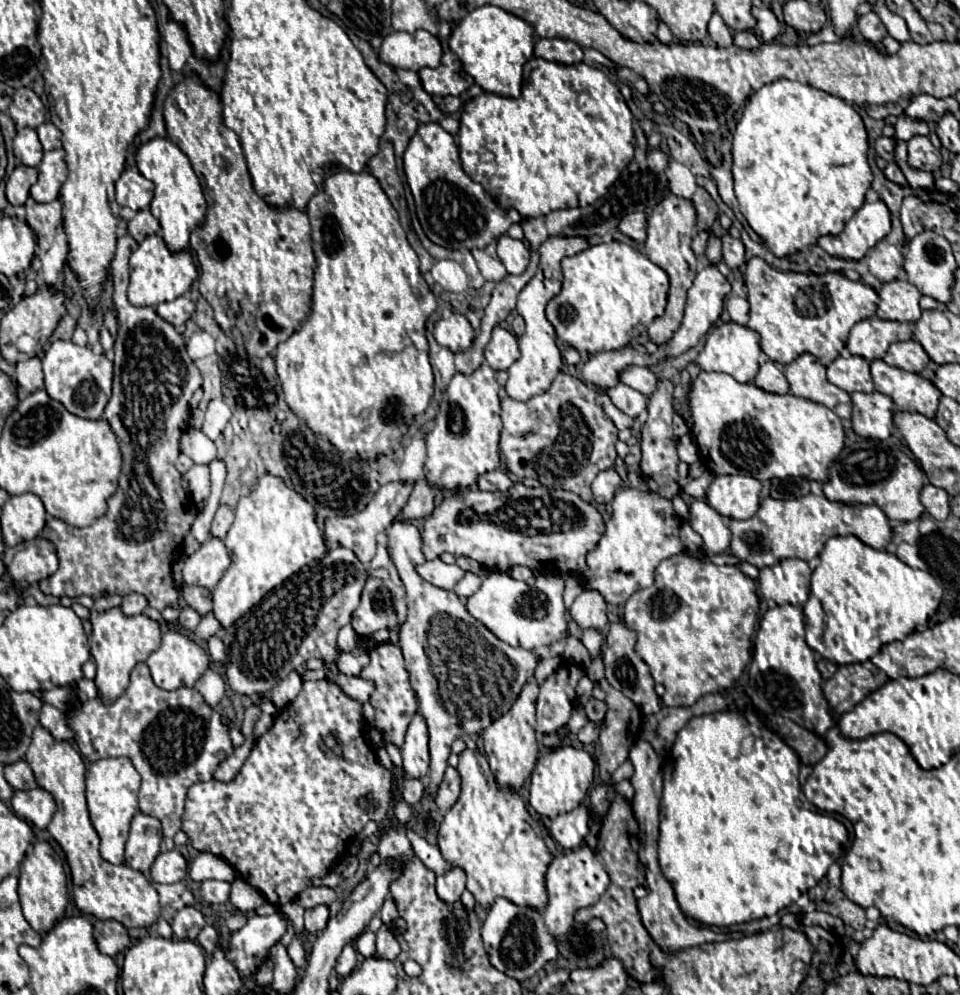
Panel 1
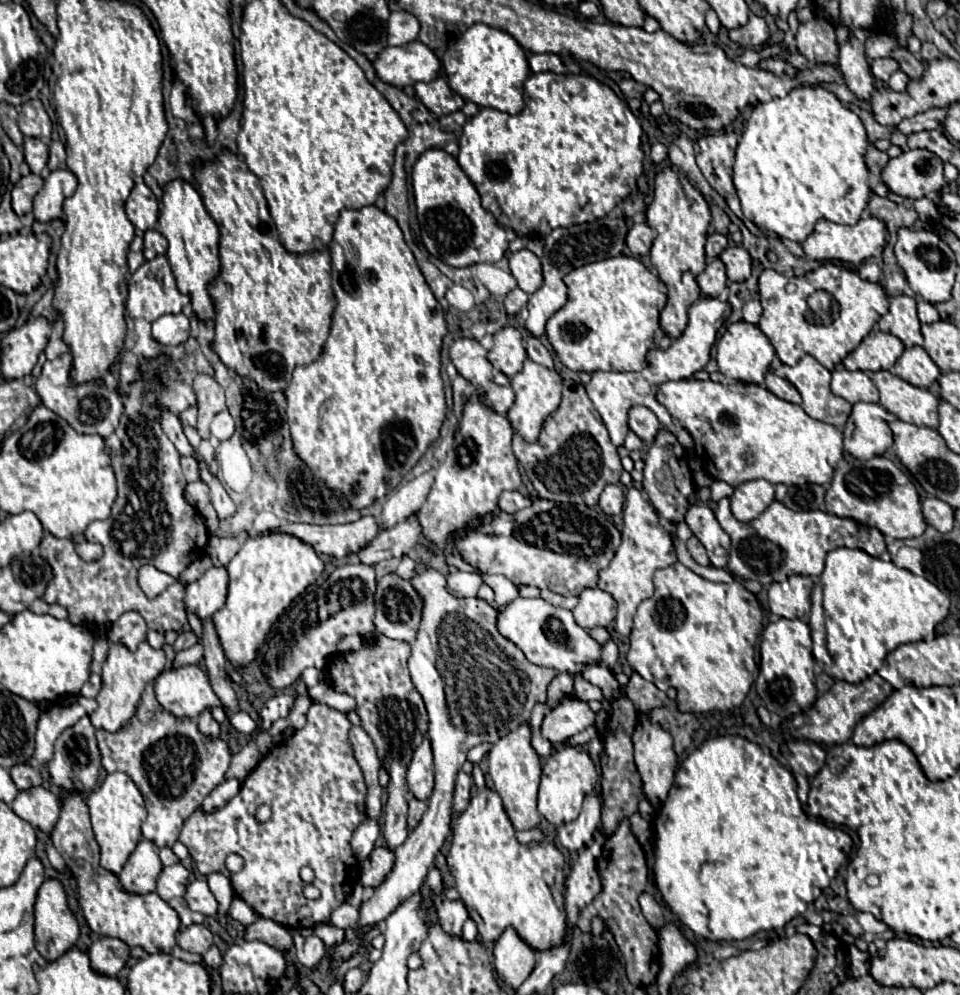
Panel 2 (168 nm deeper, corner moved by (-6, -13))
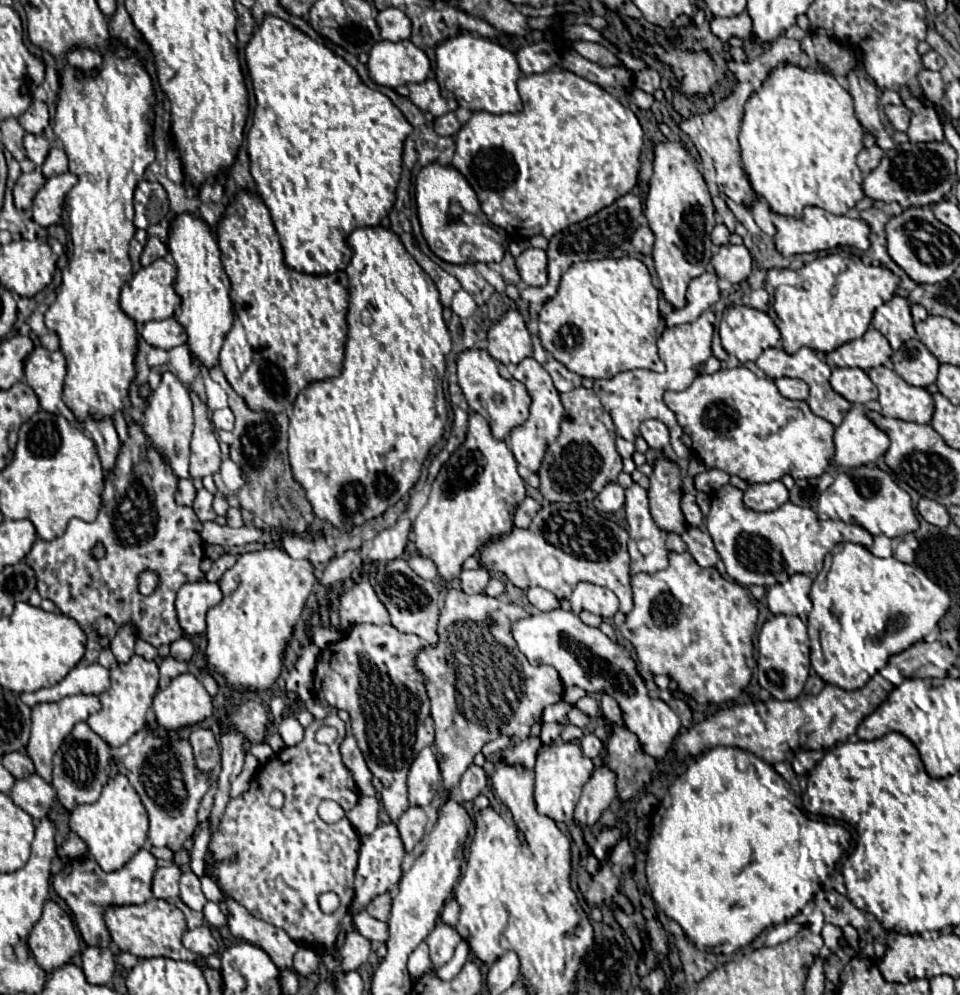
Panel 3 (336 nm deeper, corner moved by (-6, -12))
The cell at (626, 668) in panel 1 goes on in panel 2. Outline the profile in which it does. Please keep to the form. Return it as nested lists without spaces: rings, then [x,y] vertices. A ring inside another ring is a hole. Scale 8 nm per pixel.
[[[632,672],[628,686],[624,688],[626,696],[634,702],[638,712],[650,712],[658,706],[664,706],[666,694],[662,690],[658,690],[652,682],[642,680],[642,676],[638,676],[638,672]]]

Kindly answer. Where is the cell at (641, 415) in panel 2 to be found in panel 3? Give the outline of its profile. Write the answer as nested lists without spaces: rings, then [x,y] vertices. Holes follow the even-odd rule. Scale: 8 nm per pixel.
[[[658,419],[642,421],[642,425],[640,425],[640,435],[646,439],[646,443],[648,443],[652,449],[662,451],[664,447],[670,445],[668,429],[666,429],[666,425],[664,425],[662,421],[658,421]]]

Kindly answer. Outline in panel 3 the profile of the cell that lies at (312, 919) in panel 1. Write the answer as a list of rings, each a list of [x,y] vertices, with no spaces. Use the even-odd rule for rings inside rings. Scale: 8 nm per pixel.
[[[300,945],[298,955],[294,955],[294,971],[298,971],[300,975],[310,975],[318,969],[320,965],[320,955],[314,947],[308,945]]]

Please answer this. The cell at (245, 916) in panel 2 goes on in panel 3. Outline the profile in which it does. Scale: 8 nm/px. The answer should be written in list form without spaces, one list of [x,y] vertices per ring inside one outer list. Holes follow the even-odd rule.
[[[207,875],[202,876],[200,878],[200,882],[205,897],[208,897],[208,899],[212,899],[212,901],[220,901],[220,903],[224,903],[224,901],[226,901],[217,884]]]

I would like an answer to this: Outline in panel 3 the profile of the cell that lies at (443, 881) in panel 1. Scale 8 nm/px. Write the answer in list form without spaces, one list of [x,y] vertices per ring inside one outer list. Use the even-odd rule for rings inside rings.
[[[440,921],[440,923],[432,929],[432,933],[428,935],[428,939],[426,939],[426,943],[428,943],[428,947],[430,947],[430,959],[432,959],[432,963],[434,963],[436,967],[446,965],[446,963],[452,959],[454,949],[456,949],[456,945],[458,945],[460,939],[462,939],[462,937],[458,935],[456,927]]]

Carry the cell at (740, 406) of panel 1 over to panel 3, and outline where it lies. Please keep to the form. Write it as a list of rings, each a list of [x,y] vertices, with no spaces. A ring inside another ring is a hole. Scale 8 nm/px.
[[[740,365],[740,367],[734,367],[734,369],[720,369],[720,371],[716,371],[714,375],[702,373],[702,375],[698,375],[698,377],[694,379],[694,383],[692,383],[688,389],[684,389],[684,391],[666,391],[666,393],[664,393],[664,403],[668,405],[668,409],[674,411],[674,415],[676,415],[676,419],[678,419],[678,423],[682,425],[684,433],[690,435],[690,439],[692,439],[692,451],[700,457],[700,461],[702,461],[708,469],[720,469],[720,471],[724,471],[724,473],[728,473],[728,475],[738,475],[738,477],[744,479],[746,483],[770,483],[772,479],[782,479],[784,475],[792,475],[794,479],[820,477],[820,475],[826,471],[826,467],[830,465],[830,459],[834,457],[834,425],[828,423],[826,419],[814,415],[814,413],[810,411],[810,407],[806,405],[806,401],[792,401],[792,399],[782,397],[782,395],[778,393],[778,389],[776,389],[776,385],[774,385],[772,379],[760,379],[760,377],[756,377],[750,369],[746,369],[746,367],[742,367],[742,365]]]

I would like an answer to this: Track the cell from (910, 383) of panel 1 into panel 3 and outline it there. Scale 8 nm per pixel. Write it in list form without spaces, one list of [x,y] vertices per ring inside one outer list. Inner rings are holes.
[[[886,367],[870,369],[868,375],[872,383],[878,387],[878,401],[882,405],[884,417],[896,417],[920,425],[932,421],[934,401],[926,389],[908,385],[900,375]]]

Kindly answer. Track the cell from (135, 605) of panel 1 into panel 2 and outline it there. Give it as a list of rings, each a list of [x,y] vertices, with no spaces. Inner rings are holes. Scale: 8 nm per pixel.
[[[126,612],[114,622],[108,638],[110,638],[110,642],[122,644],[130,652],[134,652],[138,648],[138,644],[146,640],[146,632],[148,632],[148,628],[146,628],[146,622],[142,620],[142,616],[138,616],[138,612]]]

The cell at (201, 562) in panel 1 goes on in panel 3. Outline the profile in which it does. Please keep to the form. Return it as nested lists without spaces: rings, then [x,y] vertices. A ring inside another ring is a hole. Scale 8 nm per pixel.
[[[196,581],[180,587],[176,595],[176,611],[178,621],[184,633],[200,635],[206,631],[206,613],[210,607],[222,601],[222,591],[218,583],[212,581]]]

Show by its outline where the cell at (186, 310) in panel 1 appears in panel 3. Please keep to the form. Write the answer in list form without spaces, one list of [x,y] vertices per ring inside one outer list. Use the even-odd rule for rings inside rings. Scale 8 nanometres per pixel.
[[[174,317],[162,321],[148,321],[142,329],[142,337],[152,347],[162,347],[162,349],[172,349],[188,341],[186,329]]]

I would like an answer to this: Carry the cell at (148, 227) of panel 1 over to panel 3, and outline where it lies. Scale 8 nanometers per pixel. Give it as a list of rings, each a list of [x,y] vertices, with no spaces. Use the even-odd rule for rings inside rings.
[[[150,235],[148,237],[148,243],[146,243],[146,247],[144,247],[144,251],[142,251],[142,265],[148,265],[148,263],[152,263],[154,259],[158,259],[158,257],[164,257],[168,253],[168,249],[166,249],[166,245],[156,237],[156,235]]]

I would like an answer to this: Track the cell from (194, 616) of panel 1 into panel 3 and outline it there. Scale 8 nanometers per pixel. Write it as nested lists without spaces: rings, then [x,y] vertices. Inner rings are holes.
[[[180,637],[180,639],[176,639],[176,641],[170,645],[170,655],[172,655],[174,659],[190,661],[192,653],[194,653],[194,645],[192,645],[192,641],[186,639],[186,637]]]

